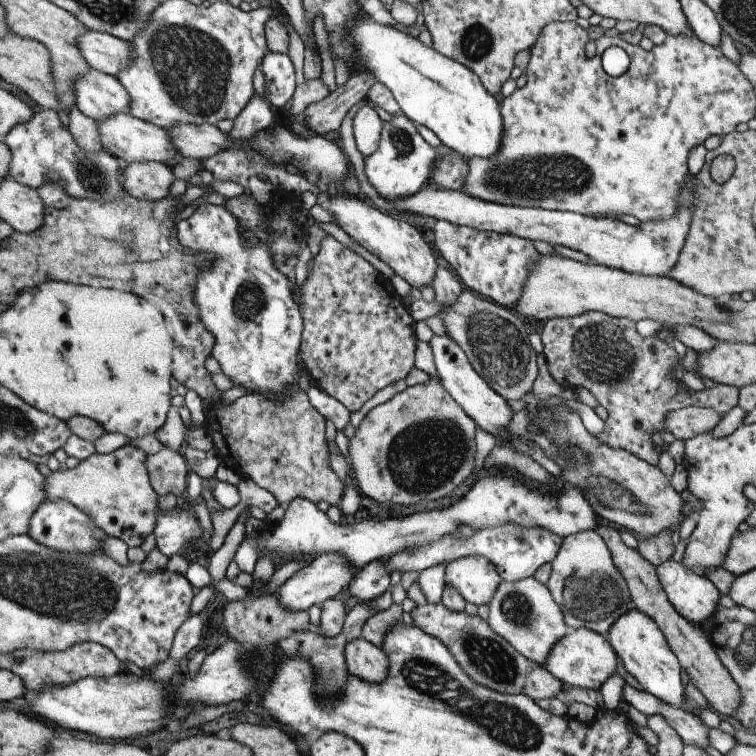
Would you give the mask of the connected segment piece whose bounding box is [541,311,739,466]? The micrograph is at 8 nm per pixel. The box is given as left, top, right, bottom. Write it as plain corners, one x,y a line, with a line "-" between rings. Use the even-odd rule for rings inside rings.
588,311
568,318
554,318
546,321
544,328
542,328
541,339
544,344
543,354
547,360
552,378
554,378
560,386
567,389
575,390
584,387
596,397
599,404
606,408
608,418
606,418
603,432
596,434
596,438
598,438
602,444
606,444
606,446
614,448
614,450
618,450
618,448
620,448
620,450
625,450
626,452
641,458
644,462
649,462
652,466
658,466
658,460
660,459
661,454
656,451
656,446
654,446
651,436
657,432
661,434
661,432
666,430
666,428
664,428
664,420
666,420
666,414
668,414
668,412
674,412
675,410
682,410
683,408
688,407
700,407
710,408
716,410
718,414
725,415
732,410
732,408
739,405
739,389
736,387
715,383
714,386
710,386
710,388
706,387
698,391
688,388
688,386
681,380
680,375
684,372
684,369
682,366
682,359
680,359
676,350
672,348
672,346
668,346
664,340
661,340
656,336
643,337
636,331
636,323
629,318
616,318
600,311

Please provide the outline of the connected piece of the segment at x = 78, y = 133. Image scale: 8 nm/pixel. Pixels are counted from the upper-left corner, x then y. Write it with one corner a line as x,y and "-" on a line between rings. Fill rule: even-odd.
74,104
68,112
68,130
70,130
76,144
84,152
98,152
104,150
98,124
93,118
82,114

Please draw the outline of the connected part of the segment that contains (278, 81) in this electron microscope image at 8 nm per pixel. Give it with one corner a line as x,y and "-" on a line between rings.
270,50
263,56
264,96
272,107
282,108
292,98
296,89
294,65
287,54

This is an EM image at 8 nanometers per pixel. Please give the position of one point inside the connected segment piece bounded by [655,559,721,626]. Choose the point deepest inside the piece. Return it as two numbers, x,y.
693,595

